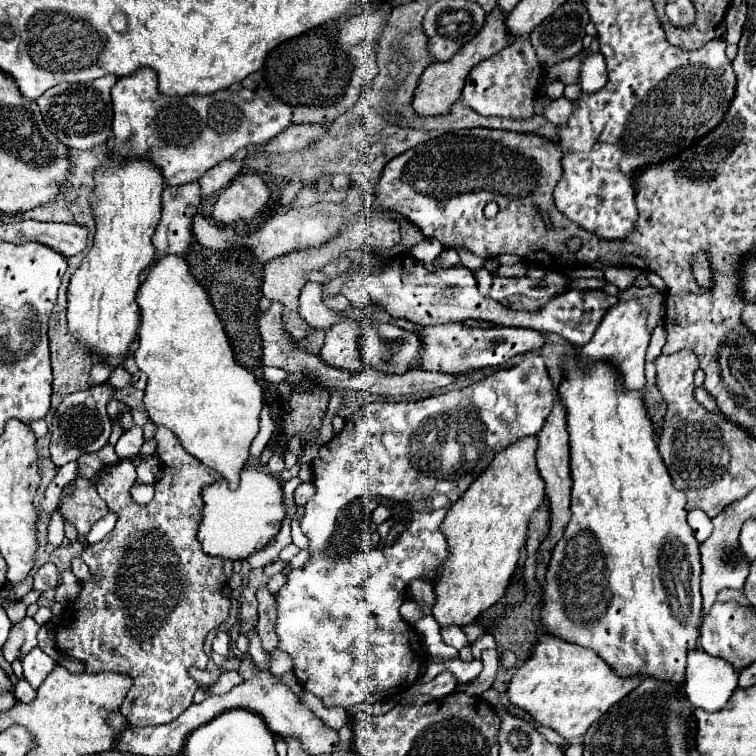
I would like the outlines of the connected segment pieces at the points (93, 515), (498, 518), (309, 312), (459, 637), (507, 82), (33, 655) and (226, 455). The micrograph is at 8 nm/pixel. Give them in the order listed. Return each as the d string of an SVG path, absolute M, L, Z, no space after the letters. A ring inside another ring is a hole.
M78 475L72 481L70 491L72 493L64 493L60 497L56 513L66 523L72 523L78 529L78 541L86 545L88 531L92 529L96 521L100 521L108 513L108 507L96 493L96 483L82 475Z
M524 437L524 441L516 441L516 445L508 445L496 453L492 465L468 487L468 491L450 507L450 513L442 521L440 529L450 545L452 557L440 569L440 579L434 585L436 605L432 607L432 615L440 625L466 625L472 623L482 611L492 607L506 591L512 573L516 571L520 549L528 539L528 523L544 501L544 479L540 477L536 465L536 437Z
M308 281L302 287L302 293L300 293L298 313L310 327L328 329L330 325L334 325L338 321L340 315L336 311L332 311L332 309L322 305L320 293L322 293L322 285L316 283L316 281Z
M442 627L442 629L440 629L440 635L442 635L442 641L444 641L446 645L450 645L450 647L462 649L462 647L470 645L468 639L466 639L466 635L460 631L460 627L448 627L448 629Z
M518 37L514 45L492 55L488 61L478 63L470 71L462 91L462 101L480 115L528 119L534 115L534 99L538 95L542 81L544 81L544 69L540 67L528 37Z
M36 647L22 659L22 667L24 667L24 679L28 679L28 683L34 689L38 689L44 677L56 667L56 661L52 661L40 647Z
M166 255L152 263L144 283L138 289L136 303L142 313L142 323L134 359L138 369L148 375L144 405L150 421L168 427L190 455L216 469L228 481L228 487L234 489L240 481L240 471L248 461L248 449L258 435L262 389L256 383L256 377L236 363L220 317L216 317L208 295L190 275L190 269L182 257Z

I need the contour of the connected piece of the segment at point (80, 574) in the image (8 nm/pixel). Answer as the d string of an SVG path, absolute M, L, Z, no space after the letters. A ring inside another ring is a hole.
M74 559L72 561L72 573L84 583L84 581L92 581L92 573L88 569L88 565L82 559Z

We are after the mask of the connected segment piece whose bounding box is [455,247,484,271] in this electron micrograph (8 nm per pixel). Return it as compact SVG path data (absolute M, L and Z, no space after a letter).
M457 247L455 250L459 253L460 264L471 271L476 271L484 265L484 260L482 258L479 258L469 251L466 251L466 249Z

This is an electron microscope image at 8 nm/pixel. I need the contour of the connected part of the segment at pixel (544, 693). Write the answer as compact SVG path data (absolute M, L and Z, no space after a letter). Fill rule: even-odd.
M546 633L538 639L530 659L516 671L508 685L510 703L526 709L536 721L558 731L564 739L580 737L614 703L624 699L642 677L620 677L592 649L568 643Z

